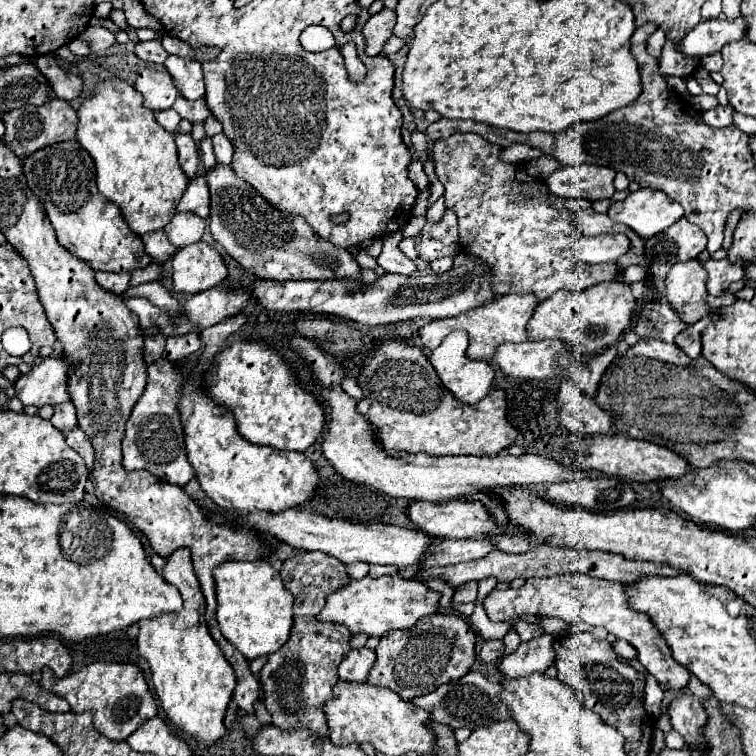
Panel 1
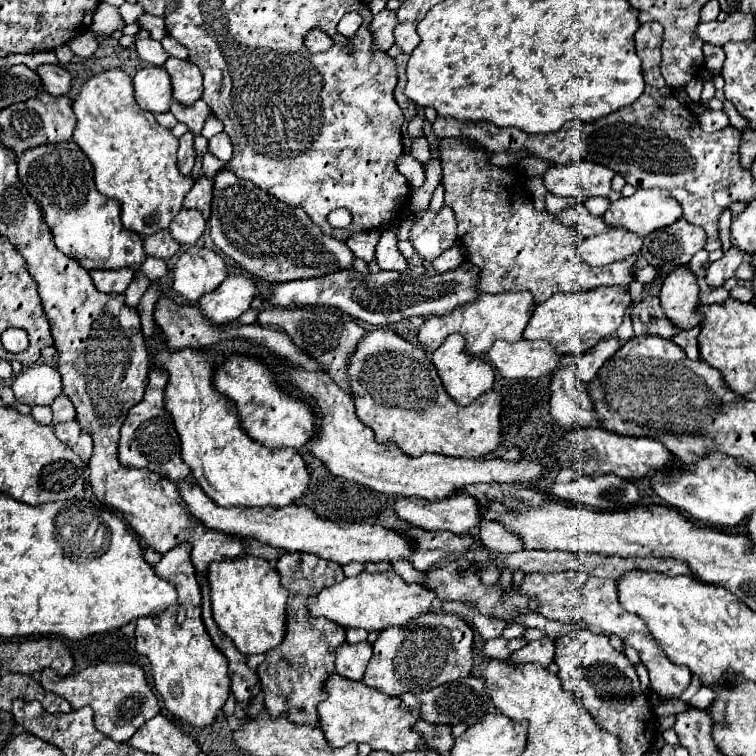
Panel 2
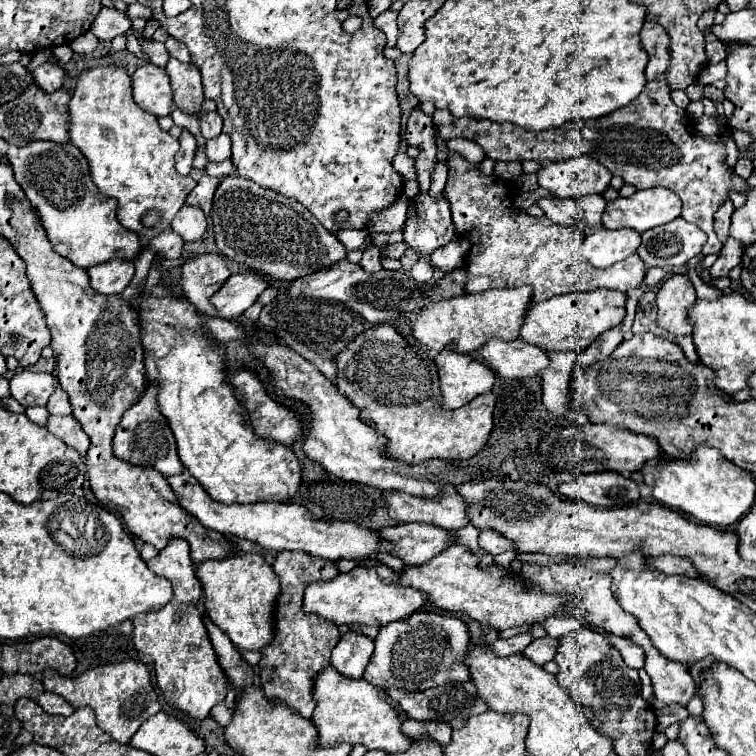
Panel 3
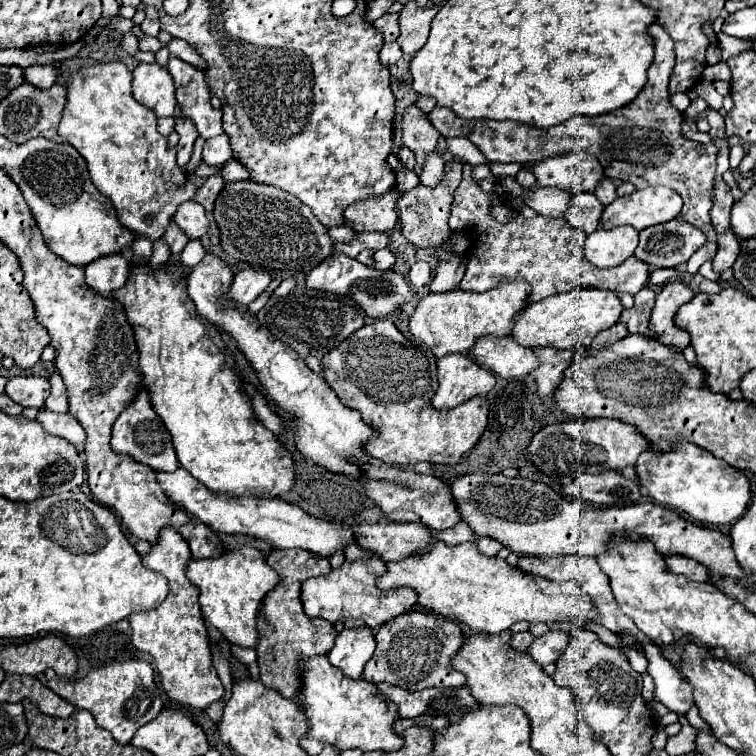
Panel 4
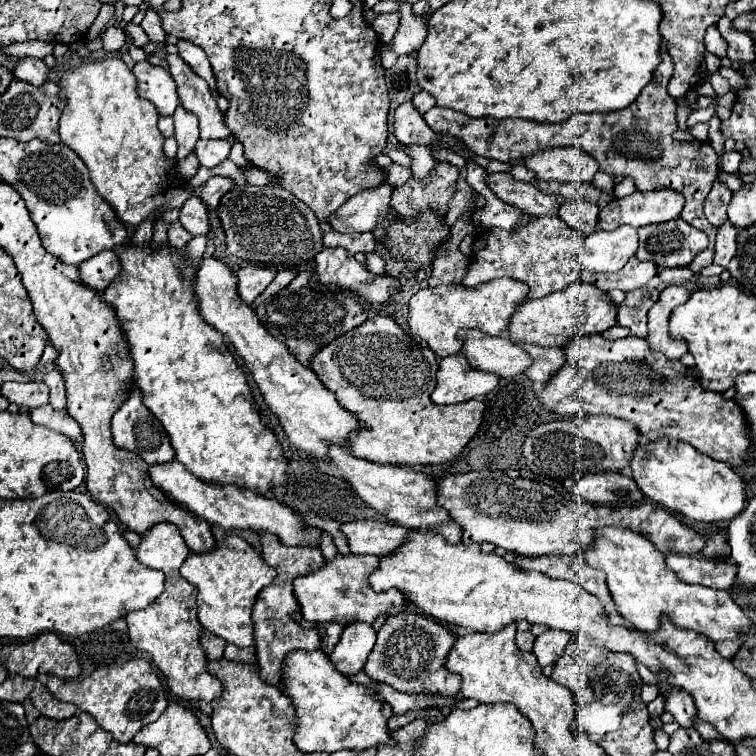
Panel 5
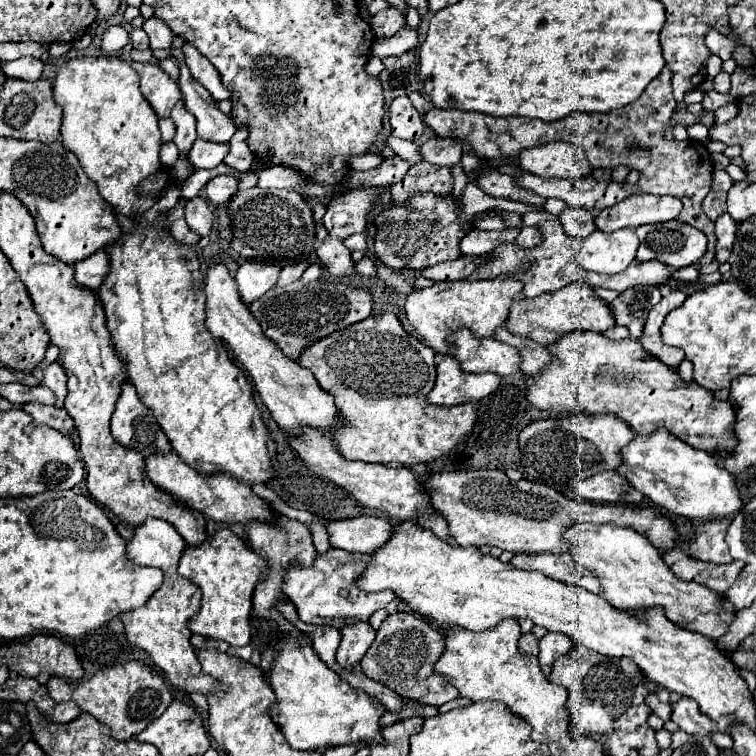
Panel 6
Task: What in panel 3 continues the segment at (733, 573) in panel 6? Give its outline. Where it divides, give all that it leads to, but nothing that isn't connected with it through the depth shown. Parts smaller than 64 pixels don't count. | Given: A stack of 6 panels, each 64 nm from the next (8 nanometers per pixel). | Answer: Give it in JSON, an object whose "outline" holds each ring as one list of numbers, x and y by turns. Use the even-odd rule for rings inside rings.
{"outline":[[658,556,658,558,650,558,648,560,650,568,658,568,664,574,682,574,688,578,696,578,698,572,696,568,690,564,690,560,678,558,678,556]]}

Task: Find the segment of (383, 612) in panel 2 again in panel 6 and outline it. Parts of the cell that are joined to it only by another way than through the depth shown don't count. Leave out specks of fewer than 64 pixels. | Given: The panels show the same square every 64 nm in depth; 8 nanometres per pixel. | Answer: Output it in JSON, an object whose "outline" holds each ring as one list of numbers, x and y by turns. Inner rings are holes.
{"outline":[[332,548,326,556,318,556,316,564,312,564,310,568,292,568,284,580,284,592,296,606,300,620,310,624,328,624,342,628,354,622,368,622,368,618,376,610,394,604,398,596,392,590,372,594,358,588,358,578,364,574,370,560,370,554,354,554,340,548]]}

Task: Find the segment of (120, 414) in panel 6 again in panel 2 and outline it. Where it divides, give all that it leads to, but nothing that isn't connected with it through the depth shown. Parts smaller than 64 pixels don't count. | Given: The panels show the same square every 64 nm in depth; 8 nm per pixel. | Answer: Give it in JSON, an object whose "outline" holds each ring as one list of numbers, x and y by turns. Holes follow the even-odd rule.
{"outline":[[152,366,148,372,148,386,144,392,144,398,136,406,130,408,128,418,120,430,118,460,122,466,146,468,172,482,178,482,178,480,186,480,190,476,190,468,180,456,180,438,174,428,174,420,164,406,166,382,168,382,168,372,164,368]]}

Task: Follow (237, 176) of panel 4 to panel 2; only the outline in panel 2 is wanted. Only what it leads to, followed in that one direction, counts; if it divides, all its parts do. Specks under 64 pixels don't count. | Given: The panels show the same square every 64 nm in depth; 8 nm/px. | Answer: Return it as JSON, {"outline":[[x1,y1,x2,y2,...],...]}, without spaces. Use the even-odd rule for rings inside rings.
{"outline":[[209,150,204,154,202,158,202,173,204,176,212,178,216,172,225,168,226,164,213,156]]}

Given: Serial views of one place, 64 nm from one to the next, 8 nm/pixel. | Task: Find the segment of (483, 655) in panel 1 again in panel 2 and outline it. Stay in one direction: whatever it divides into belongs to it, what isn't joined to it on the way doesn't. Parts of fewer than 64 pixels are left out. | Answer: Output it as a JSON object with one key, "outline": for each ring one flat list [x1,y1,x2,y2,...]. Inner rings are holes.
{"outline":[[494,638,484,642,484,658,486,660,506,660,512,652,516,652,518,648,522,648,526,644,524,638,516,638,516,640,504,640,504,638]]}

